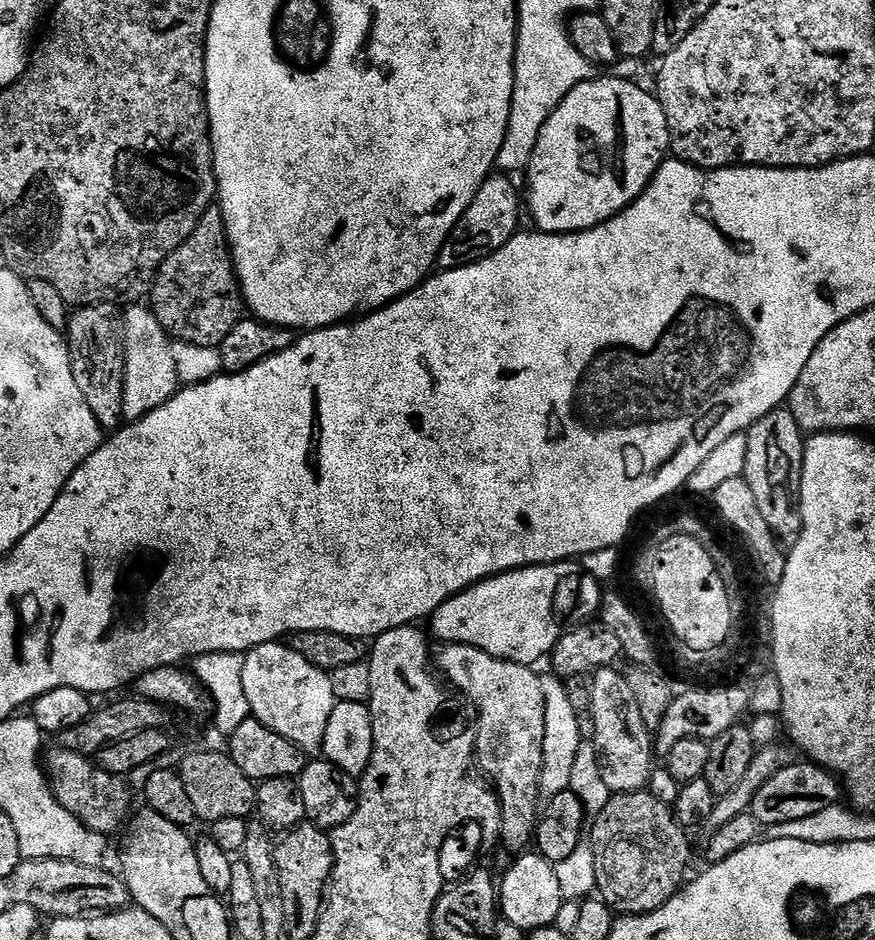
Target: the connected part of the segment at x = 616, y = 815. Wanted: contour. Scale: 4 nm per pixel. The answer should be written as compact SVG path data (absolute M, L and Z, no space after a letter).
M645 790L621 792L613 795L606 808L594 817L590 828L590 841L594 850L595 882L599 897L609 907L617 907L618 900L628 902L627 915L644 915L660 909L683 887L687 877L692 848L688 845L689 833L676 821L676 813L669 805L658 802Z

